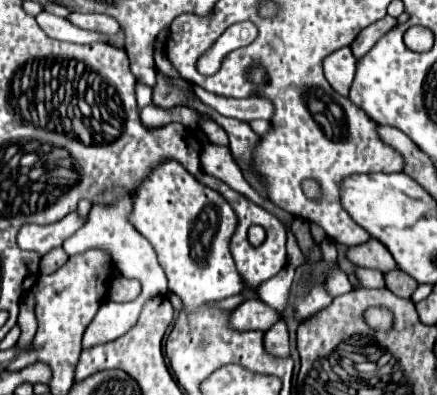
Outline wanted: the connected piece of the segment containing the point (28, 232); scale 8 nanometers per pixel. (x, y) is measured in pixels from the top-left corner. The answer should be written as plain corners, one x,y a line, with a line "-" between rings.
69,213
65,219
53,225
23,225
19,231
17,243
21,249
37,251
41,255
49,253
55,247
61,247
67,237
71,237
87,219
81,219
77,213

